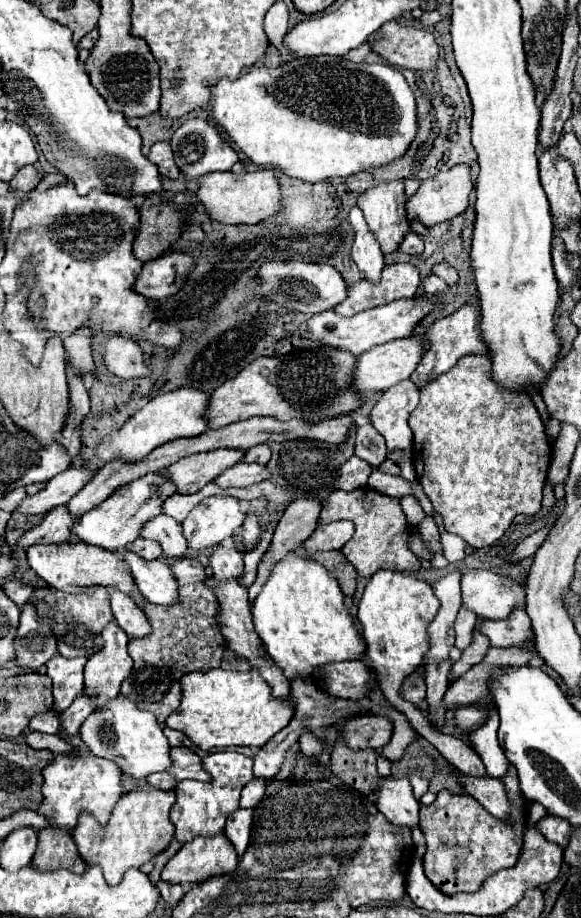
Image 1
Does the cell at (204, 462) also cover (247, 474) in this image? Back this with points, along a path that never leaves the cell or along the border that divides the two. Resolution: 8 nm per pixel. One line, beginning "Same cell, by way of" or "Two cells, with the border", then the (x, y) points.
Two cells, with the border (213, 482), (213, 478), (216, 478), (228, 467), (237, 465), (241, 460)

